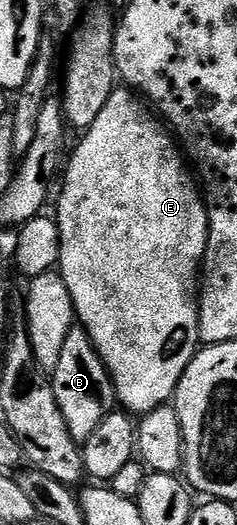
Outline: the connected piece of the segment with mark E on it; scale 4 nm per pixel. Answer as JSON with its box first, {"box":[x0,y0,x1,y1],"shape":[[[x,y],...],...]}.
{"box":[56,88,210,416],"shape":[[[129,88],[114,89],[112,96],[108,96],[108,104],[104,104],[100,116],[96,116],[94,123],[79,137],[82,139],[79,140],[78,147],[75,148],[74,155],[70,158],[70,163],[68,163],[69,158],[65,163],[66,179],[62,182],[62,195],[58,198],[58,214],[56,213],[60,232],[60,256],[57,264],[60,277],[64,280],[64,284],[68,284],[74,313],[81,329],[88,332],[100,360],[110,373],[110,379],[114,381],[114,393],[121,409],[134,416],[152,412],[156,408],[167,405],[173,399],[174,390],[180,384],[180,376],[184,368],[188,368],[188,364],[200,349],[196,287],[200,282],[200,263],[206,257],[206,241],[210,231],[210,221],[206,215],[203,195],[192,174],[192,179],[190,179],[190,174],[186,171],[188,162],[179,143],[167,133],[163,123],[157,117],[150,118],[149,113],[151,114],[151,111],[147,103],[135,91]]]}

